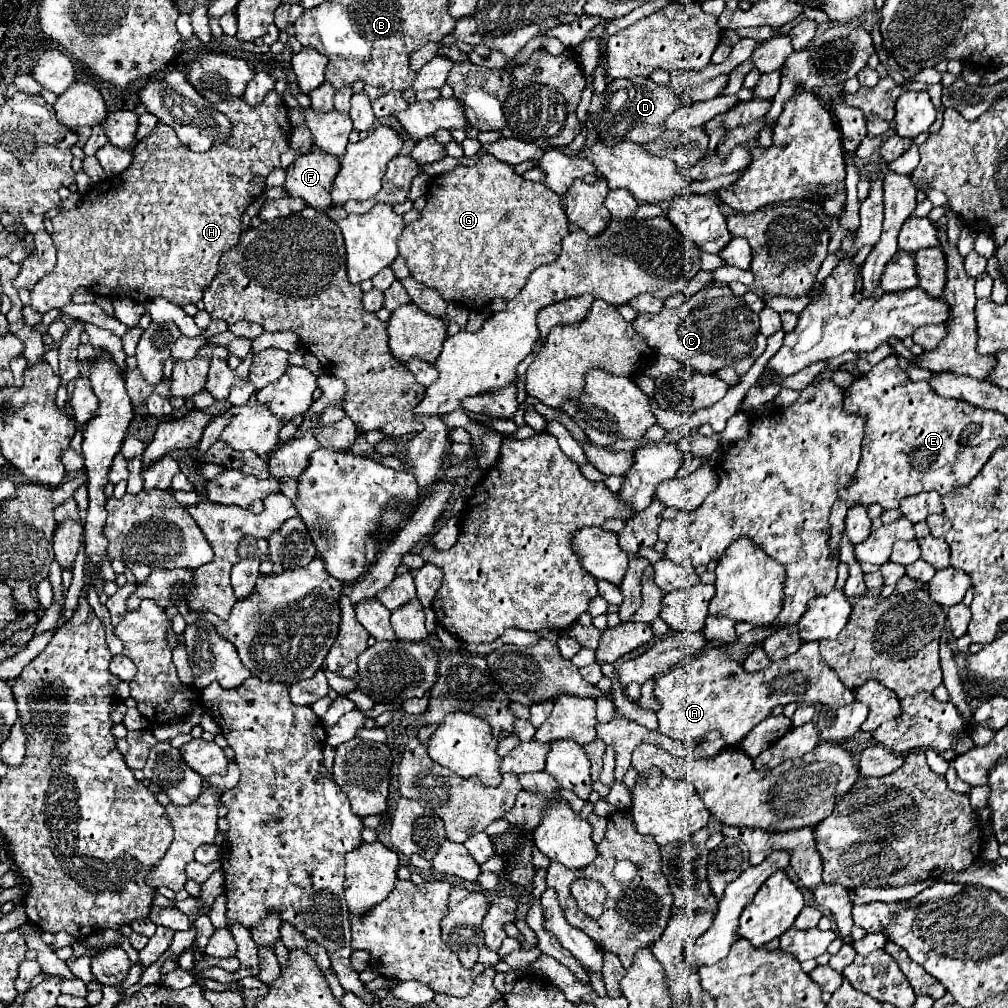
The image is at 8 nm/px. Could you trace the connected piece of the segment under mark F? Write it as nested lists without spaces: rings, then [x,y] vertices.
[[[322,150],[300,154],[286,172],[286,190],[290,196],[302,198],[316,210],[330,208],[330,190],[338,174],[340,160]]]

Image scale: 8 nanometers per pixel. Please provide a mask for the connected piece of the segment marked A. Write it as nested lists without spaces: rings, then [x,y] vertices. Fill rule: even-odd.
[[[804,642],[796,654],[780,662],[772,662],[768,670],[762,670],[760,674],[748,674],[742,670],[724,646],[712,648],[708,654],[694,658],[688,666],[676,666],[676,670],[662,674],[656,680],[654,694],[662,706],[658,712],[660,734],[688,742],[710,730],[718,730],[728,746],[740,744],[744,734],[748,734],[756,722],[764,720],[778,704],[804,702],[846,706],[848,702],[854,702],[852,690],[840,682],[838,674],[820,656],[818,642]]]

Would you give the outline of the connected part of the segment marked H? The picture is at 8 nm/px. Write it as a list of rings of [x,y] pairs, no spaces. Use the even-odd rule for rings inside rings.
[[[276,90],[268,92],[260,106],[250,106],[244,96],[226,98],[214,106],[232,122],[232,132],[226,140],[216,140],[208,152],[196,154],[178,140],[172,128],[158,124],[148,138],[134,146],[134,160],[128,170],[120,174],[120,180],[96,184],[88,194],[84,194],[76,208],[60,210],[52,218],[52,240],[58,258],[52,272],[38,280],[30,290],[32,308],[38,314],[62,308],[80,286],[110,300],[120,294],[128,294],[136,302],[148,302],[162,296],[178,306],[184,306],[190,302],[196,304],[202,298],[204,286],[208,286],[208,282],[216,276],[222,252],[230,250],[240,240],[240,218],[246,208],[262,196],[268,174],[280,166],[280,156],[288,150],[288,134],[292,130],[288,108]]]

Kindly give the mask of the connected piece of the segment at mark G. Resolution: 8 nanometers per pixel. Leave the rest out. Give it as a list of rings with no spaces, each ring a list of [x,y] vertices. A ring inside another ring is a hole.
[[[484,154],[474,166],[456,166],[430,180],[426,206],[420,218],[404,228],[398,238],[398,248],[406,258],[412,278],[434,288],[446,302],[462,304],[468,310],[480,310],[490,304],[492,298],[516,298],[532,270],[560,256],[560,244],[566,234],[568,218],[558,194],[552,194],[542,182],[524,180],[516,174],[514,166]]]

